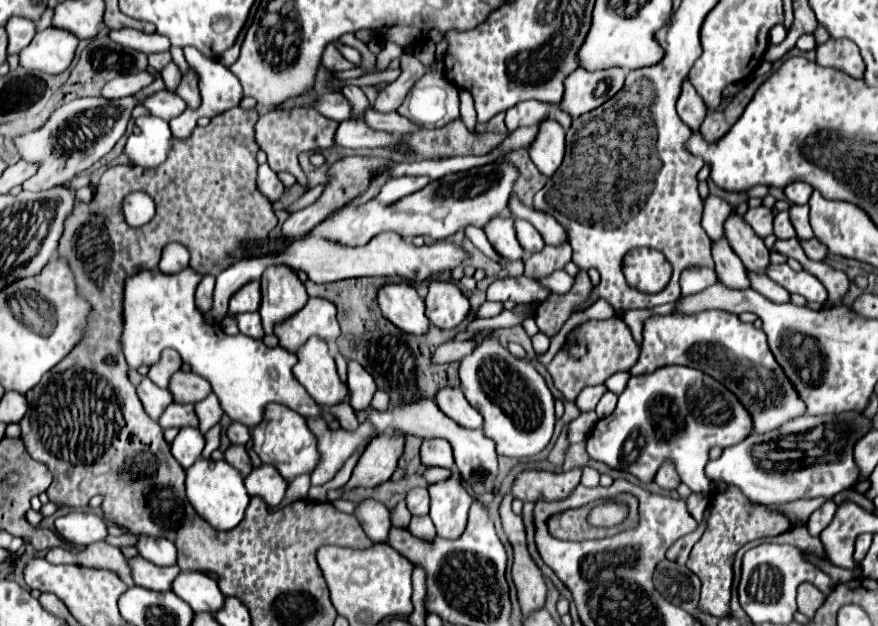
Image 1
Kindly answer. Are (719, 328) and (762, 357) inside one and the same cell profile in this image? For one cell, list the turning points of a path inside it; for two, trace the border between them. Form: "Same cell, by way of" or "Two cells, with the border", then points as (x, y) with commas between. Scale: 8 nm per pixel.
Same cell, by way of (737, 345)

